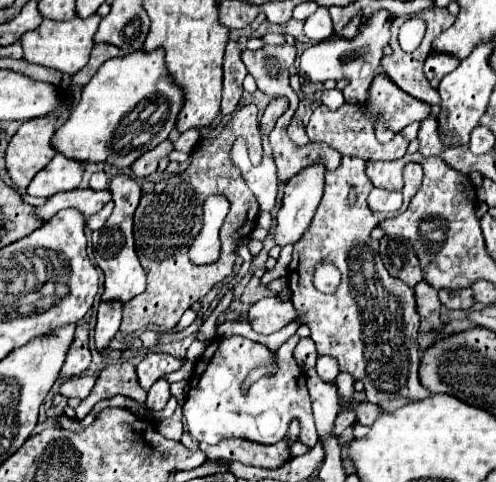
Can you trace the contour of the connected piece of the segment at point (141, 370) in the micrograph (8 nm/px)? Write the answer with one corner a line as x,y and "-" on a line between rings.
148,351
144,355
144,359
138,363
136,367
136,373
138,373
138,381
144,389
150,389
160,377
180,369
180,361
174,359
172,355
168,353
162,353
162,351

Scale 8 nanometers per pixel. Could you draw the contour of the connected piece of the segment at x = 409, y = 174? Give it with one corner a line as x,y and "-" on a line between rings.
410,161
410,163
406,163
406,167
404,167
404,173
402,173
402,177
404,177
404,187
402,187
402,195
404,195
404,209
408,207
408,203
410,203
410,199
414,197
414,193
418,193
418,189
420,189
420,185
422,185
422,165
420,163
414,163
414,161

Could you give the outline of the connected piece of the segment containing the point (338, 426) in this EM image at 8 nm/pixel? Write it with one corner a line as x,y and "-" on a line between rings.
353,409
341,410
341,413
338,414
336,418
332,434
340,436
341,433
354,422
356,422
356,413
353,411

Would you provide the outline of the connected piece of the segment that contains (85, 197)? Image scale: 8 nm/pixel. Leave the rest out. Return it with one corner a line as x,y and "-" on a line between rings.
90,187
88,189
72,189
72,191
52,195
44,207
36,207
36,215
40,215
42,219
50,219
60,209
76,207
82,213
86,213
86,219
88,219
90,215
98,213
108,201
112,201
110,189
104,189
104,191
96,191

